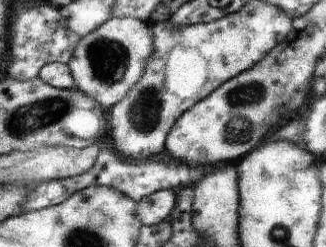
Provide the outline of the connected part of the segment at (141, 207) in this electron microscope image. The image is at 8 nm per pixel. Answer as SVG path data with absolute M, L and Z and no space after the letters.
M173 189L158 190L152 195L138 200L138 217L144 226L151 226L168 220L177 205L177 193Z

